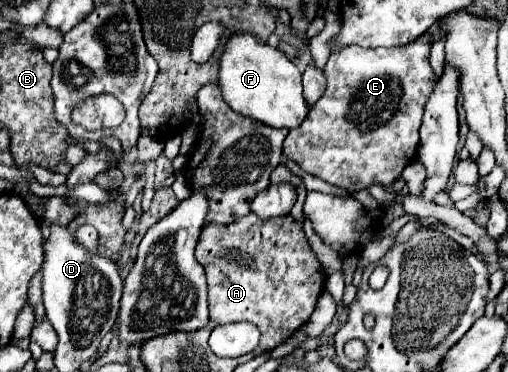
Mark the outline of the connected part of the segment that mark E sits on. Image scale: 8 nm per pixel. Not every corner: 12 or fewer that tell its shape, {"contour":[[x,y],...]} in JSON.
{"contour":[[423,34],[345,46],[283,142],[349,194],[415,160],[437,82]]}

